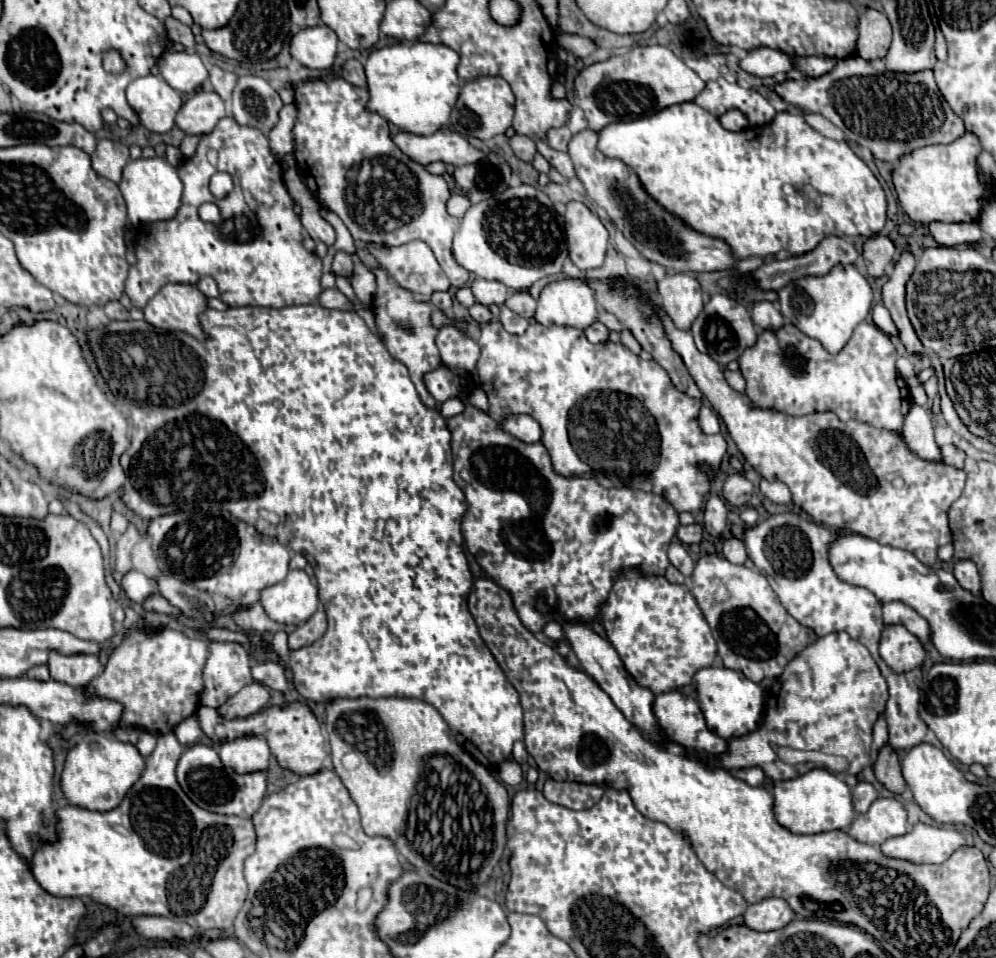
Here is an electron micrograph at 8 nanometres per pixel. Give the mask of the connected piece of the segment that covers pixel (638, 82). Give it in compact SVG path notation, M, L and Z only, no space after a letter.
M664 46L630 48L626 54L610 56L604 62L584 68L574 82L578 106L584 110L588 126L594 132L600 132L612 122L650 116L672 104L690 102L704 90L704 86L706 84L698 78L698 74Z

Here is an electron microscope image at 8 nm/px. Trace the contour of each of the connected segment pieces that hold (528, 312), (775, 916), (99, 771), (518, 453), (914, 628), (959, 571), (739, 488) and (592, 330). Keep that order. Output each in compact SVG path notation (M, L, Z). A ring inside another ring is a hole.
M526 290L524 292L512 292L510 298L506 300L506 306L512 312L520 314L522 318L532 318L536 312L536 300Z
M766 898L758 904L750 904L742 916L744 926L758 932L784 928L788 922L796 918L792 908L782 898Z
M86 732L82 740L68 752L64 770L60 776L60 788L66 800L74 806L106 812L116 808L130 786L140 778L144 770L144 758L130 742L120 742L104 732Z
M466 396L460 398L464 410L448 418L446 424L452 434L452 452L456 456L454 482L466 496L462 536L480 566L496 584L510 592L518 616L528 630L540 634L546 622L552 618L560 620L560 616L580 622L598 618L620 568L642 568L646 574L664 574L670 564L668 546L678 528L678 512L668 500L642 490L602 488L594 478L564 478L552 468L550 454L540 442L524 444L516 436L504 432L484 410L472 406ZM458 458L468 458L468 464L472 462L472 482L462 478L464 460ZM538 594L546 594L548 604L558 610L552 614L534 610L534 598Z
M888 602L882 606L884 624L904 624L920 642L930 642L930 628L928 622L910 606L902 602Z
M958 560L954 564L954 576L956 580L960 580L960 586L970 590L970 592L980 592L980 576L978 576L978 568L972 560Z
M734 472L734 474L730 474L730 476L726 478L722 496L724 496L724 500L726 500L728 504L732 504L732 506L744 506L744 504L750 502L752 490L754 490L752 482L750 482L744 474Z
M594 322L590 328L584 330L584 334L592 344L602 344L602 342L608 342L610 338L610 330L602 322Z

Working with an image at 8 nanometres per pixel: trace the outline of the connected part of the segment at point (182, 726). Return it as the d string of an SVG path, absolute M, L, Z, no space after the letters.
M190 716L190 718L182 720L182 722L174 728L174 734L176 734L176 738L178 738L178 742L180 742L182 746L194 744L194 742L202 736L202 730L200 730L200 726L198 726L198 722L196 722L196 716Z

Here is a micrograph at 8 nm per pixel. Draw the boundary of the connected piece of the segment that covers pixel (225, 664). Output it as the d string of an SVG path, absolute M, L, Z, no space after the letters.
M212 642L204 668L202 704L220 708L242 686L252 682L250 656L240 644Z

